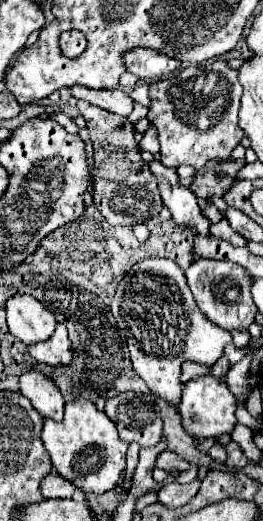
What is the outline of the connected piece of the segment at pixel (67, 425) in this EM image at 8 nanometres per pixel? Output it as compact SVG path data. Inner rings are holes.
M76 399L66 403L64 419L60 423L50 419L44 421L42 443L52 459L54 469L84 493L106 493L124 479L128 445L118 437L116 425L106 417L104 411L98 411L92 401Z

